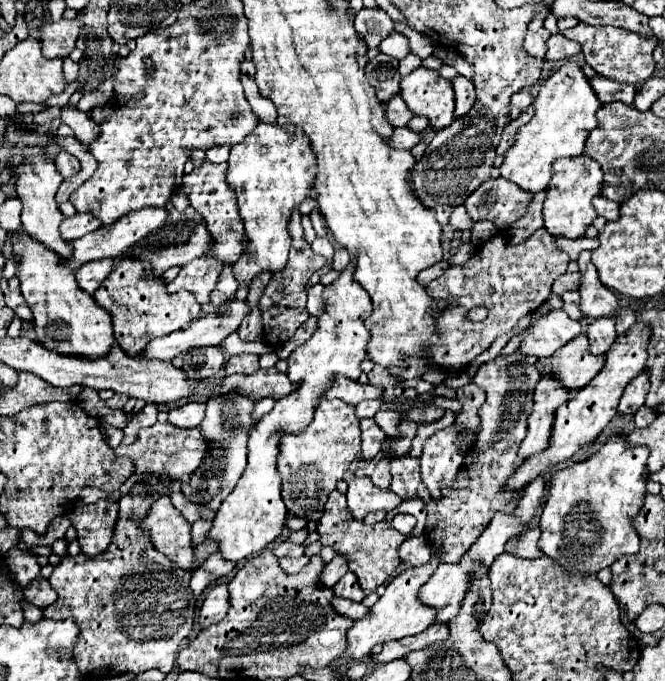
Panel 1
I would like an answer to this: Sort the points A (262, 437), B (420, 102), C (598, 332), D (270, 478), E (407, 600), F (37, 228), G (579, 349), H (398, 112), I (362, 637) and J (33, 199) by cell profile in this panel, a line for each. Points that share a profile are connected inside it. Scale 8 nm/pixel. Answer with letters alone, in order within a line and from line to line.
A D
B
C
E I
F J
G
H

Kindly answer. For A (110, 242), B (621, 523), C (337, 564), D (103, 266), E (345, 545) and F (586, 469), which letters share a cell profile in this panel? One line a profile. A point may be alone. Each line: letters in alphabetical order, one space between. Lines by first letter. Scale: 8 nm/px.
A
B F
C
D
E

